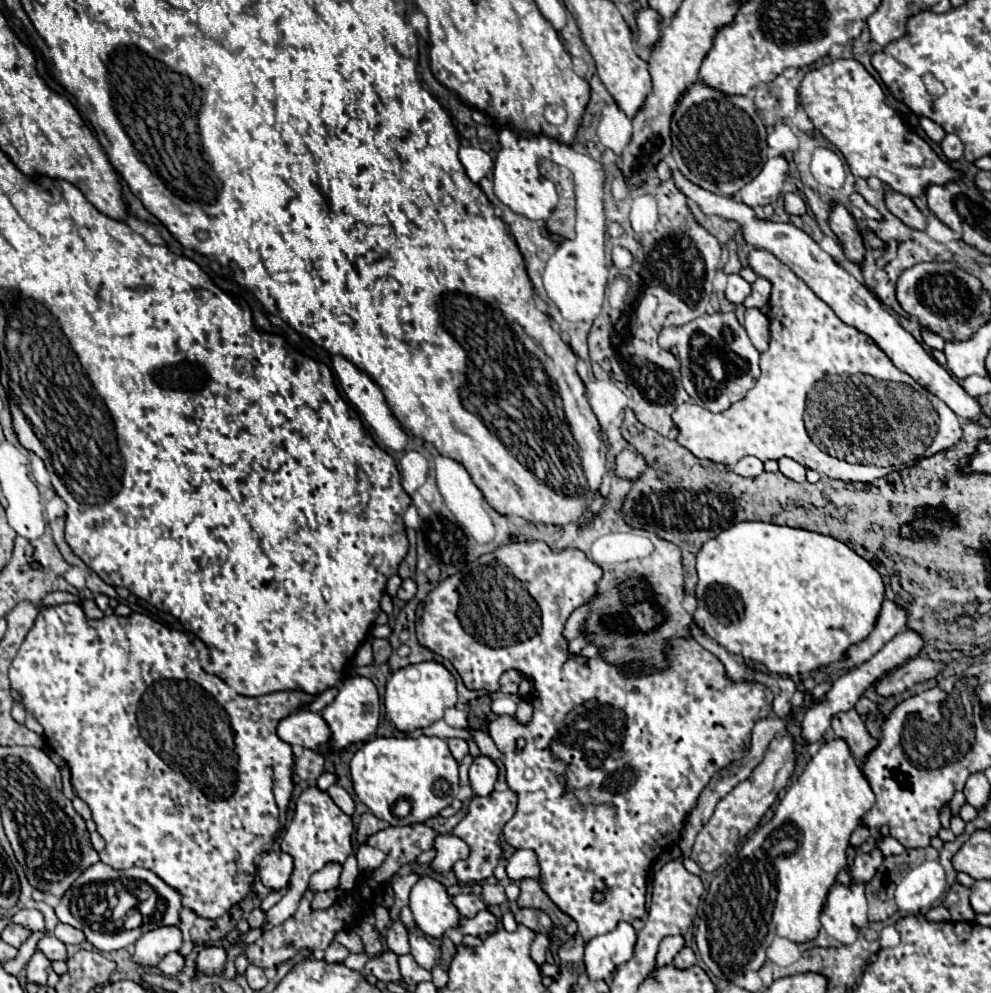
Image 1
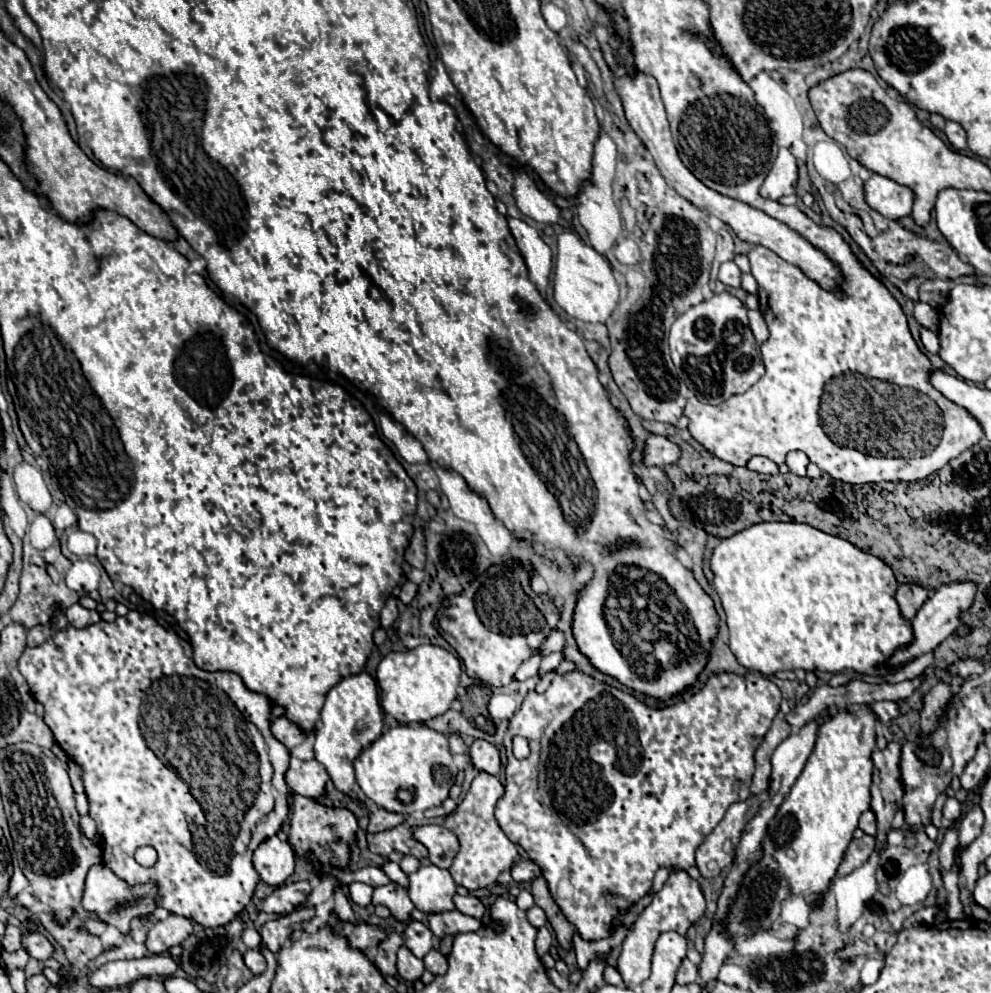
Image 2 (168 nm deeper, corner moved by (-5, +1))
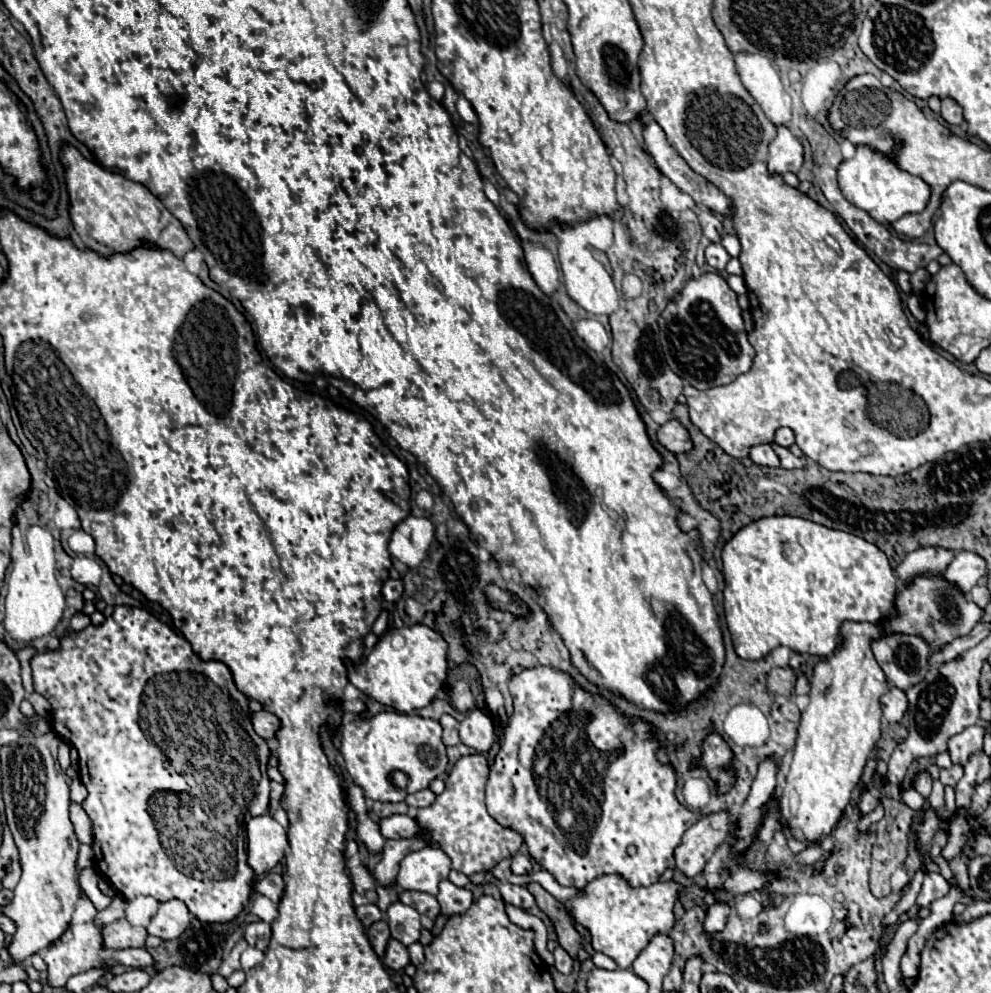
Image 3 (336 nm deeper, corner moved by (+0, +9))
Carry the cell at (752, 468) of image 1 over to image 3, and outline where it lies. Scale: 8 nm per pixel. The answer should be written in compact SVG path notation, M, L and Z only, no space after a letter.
M759 444L751 448L751 460L759 466L769 466L769 468L779 468L779 456L773 452L769 444Z

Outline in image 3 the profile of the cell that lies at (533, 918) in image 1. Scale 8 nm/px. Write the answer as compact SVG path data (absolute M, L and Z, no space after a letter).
M501 884L499 886L501 896L505 902L521 908L521 910L529 910L535 906L535 898L531 896L531 892L525 886L513 886L513 884Z

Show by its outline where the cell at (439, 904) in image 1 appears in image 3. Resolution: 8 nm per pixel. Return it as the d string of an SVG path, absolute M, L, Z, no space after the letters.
M423 848L409 852L397 874L397 884L403 890L419 890L427 894L437 894L437 884L449 876L451 860L441 848Z

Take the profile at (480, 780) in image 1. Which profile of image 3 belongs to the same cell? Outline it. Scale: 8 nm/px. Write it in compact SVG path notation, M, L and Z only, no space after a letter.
M479 708L471 710L465 714L461 728L459 728L459 736L461 742L475 748L477 752L485 754L489 752L493 740L495 740L495 728L493 728L493 720Z

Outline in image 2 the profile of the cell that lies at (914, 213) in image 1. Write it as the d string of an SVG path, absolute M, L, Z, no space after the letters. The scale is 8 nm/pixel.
M872 174L864 184L866 202L886 218L904 218L912 212L914 194L910 188L900 186L884 176Z

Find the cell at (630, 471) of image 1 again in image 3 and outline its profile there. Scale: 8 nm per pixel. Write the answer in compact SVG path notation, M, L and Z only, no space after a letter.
M671 418L667 424L663 424L663 426L659 428L657 438L659 438L659 442L661 442L667 450L671 450L671 452L675 452L675 454L679 454L679 452L689 452L689 450L693 448L693 442L691 442L691 436L689 436L687 428L685 428L679 420L675 420L675 418Z

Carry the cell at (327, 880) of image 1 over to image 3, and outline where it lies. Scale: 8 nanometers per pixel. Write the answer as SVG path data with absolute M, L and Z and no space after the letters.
M279 872L265 874L261 880L257 880L255 890L261 892L263 896L271 898L273 902L279 902L279 898L283 896L283 878L281 878L281 874Z

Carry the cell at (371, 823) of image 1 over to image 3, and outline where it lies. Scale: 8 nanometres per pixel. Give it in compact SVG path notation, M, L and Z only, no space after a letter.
M373 802L371 812L373 812L373 818L381 820L381 818L387 818L387 816L393 816L393 814L407 814L409 806L405 802L397 802L397 804L391 804L391 802Z

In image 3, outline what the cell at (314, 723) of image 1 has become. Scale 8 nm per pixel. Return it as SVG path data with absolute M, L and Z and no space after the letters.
M267 710L255 712L255 714L251 716L251 722L253 722L255 732L257 732L261 738L265 738L265 740L273 738L275 732L277 732L277 728L279 728L279 720L277 720L271 712L267 712Z

